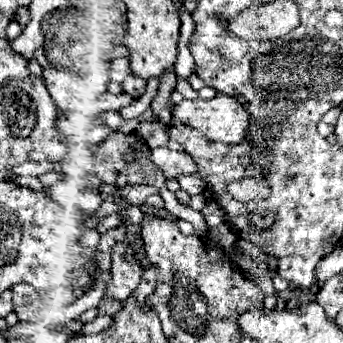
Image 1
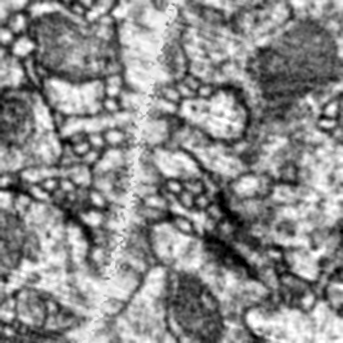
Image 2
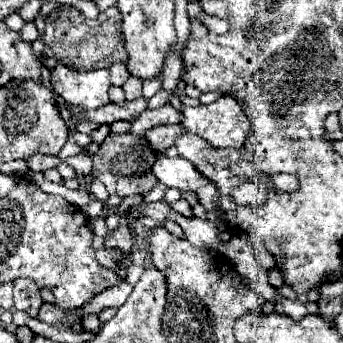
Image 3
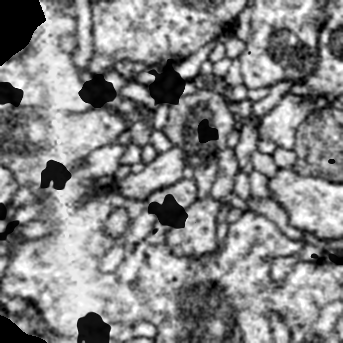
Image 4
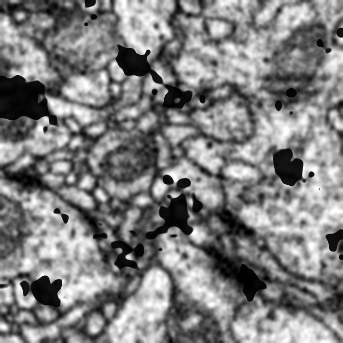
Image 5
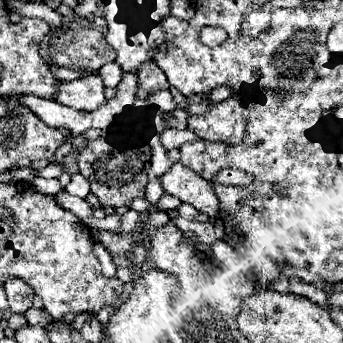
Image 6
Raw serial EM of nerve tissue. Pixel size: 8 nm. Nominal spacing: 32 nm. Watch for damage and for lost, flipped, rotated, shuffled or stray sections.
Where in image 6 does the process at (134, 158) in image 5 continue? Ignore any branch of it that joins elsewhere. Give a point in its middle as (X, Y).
(117, 165)

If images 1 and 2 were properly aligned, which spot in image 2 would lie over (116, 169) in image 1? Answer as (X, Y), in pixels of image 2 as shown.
(115, 186)

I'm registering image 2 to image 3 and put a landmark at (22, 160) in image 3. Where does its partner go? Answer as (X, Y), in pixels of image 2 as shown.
(19, 173)

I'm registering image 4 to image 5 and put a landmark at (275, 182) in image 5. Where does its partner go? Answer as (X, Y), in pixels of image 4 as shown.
(116, 251)

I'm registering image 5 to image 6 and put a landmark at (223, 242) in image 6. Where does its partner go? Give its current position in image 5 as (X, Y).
(230, 237)

